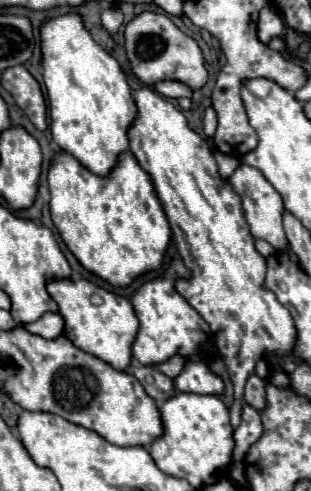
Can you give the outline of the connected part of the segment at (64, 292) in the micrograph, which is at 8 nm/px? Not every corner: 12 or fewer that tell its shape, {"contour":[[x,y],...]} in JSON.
{"contour":[[52,280],[64,334],[124,372],[138,318],[88,280]]}

